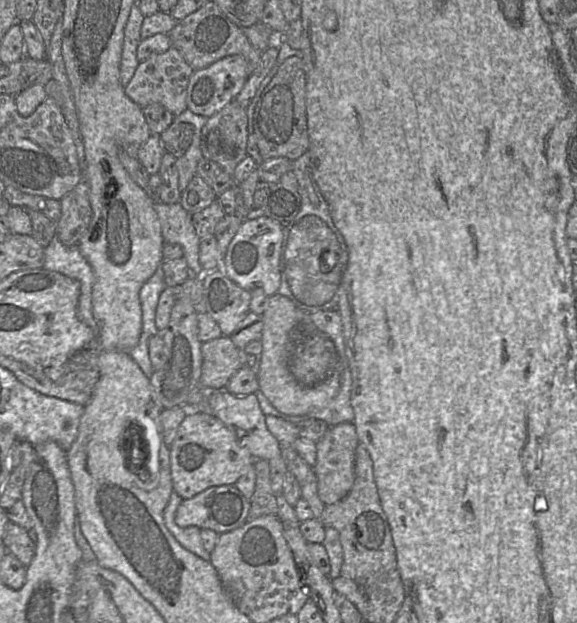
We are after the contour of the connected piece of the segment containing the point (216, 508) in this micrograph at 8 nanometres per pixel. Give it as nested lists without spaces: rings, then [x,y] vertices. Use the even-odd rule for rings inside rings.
[[[235,485],[212,486],[190,499],[182,500],[175,514],[175,522],[180,527],[211,529],[220,535],[244,525],[250,508],[250,500]]]

